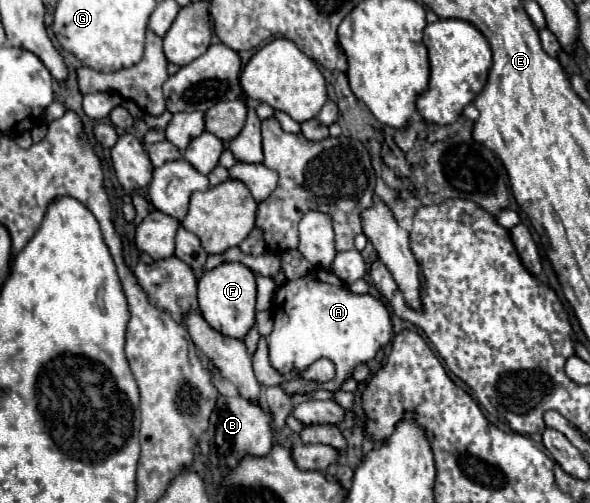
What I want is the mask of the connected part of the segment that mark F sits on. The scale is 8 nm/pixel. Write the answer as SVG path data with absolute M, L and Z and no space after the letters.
M222 263L210 271L204 271L198 279L198 309L206 323L234 339L244 339L254 325L256 315L256 279L254 273L242 263Z

